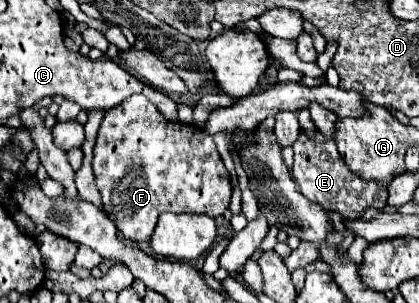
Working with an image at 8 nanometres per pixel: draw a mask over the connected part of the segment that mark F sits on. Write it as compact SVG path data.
M134 94L106 112L98 130L92 168L96 186L104 200L104 212L112 218L112 222L116 222L116 228L124 234L124 238L134 242L150 240L162 212L196 212L218 218L228 210L232 198L232 182L212 136L194 124L168 122L142 94Z

